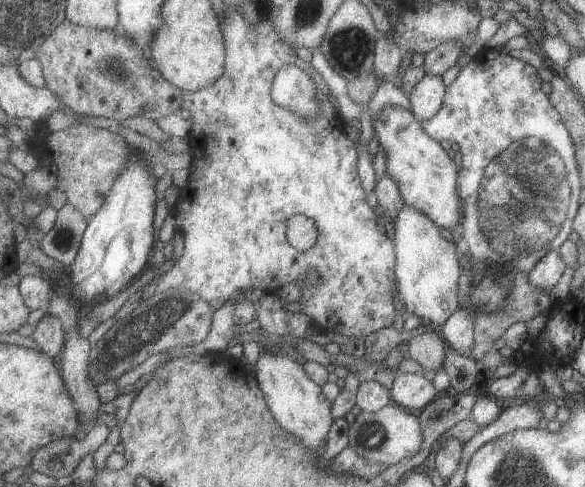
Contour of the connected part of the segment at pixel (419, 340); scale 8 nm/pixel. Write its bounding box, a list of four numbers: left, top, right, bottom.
[409,331,447,375]

